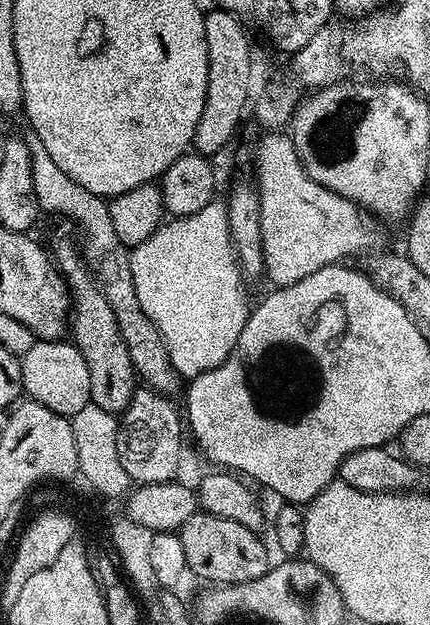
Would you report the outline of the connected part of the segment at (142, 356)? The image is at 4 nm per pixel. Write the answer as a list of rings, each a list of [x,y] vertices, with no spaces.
[[[38,144],[30,147],[31,171],[33,172],[33,192],[39,201],[40,211],[51,214],[64,214],[67,218],[75,218],[77,225],[83,229],[81,253],[83,261],[91,269],[91,273],[99,282],[105,300],[109,300],[109,308],[113,308],[113,316],[117,316],[117,328],[121,328],[121,336],[125,340],[125,348],[129,348],[129,356],[135,365],[135,373],[143,378],[148,387],[160,394],[174,395],[174,390],[181,386],[181,379],[167,355],[161,332],[145,316],[141,308],[141,300],[137,300],[137,288],[133,288],[133,272],[131,271],[131,255],[128,247],[121,244],[117,232],[113,228],[113,220],[109,216],[109,205],[93,192],[81,188],[45,152]]]

